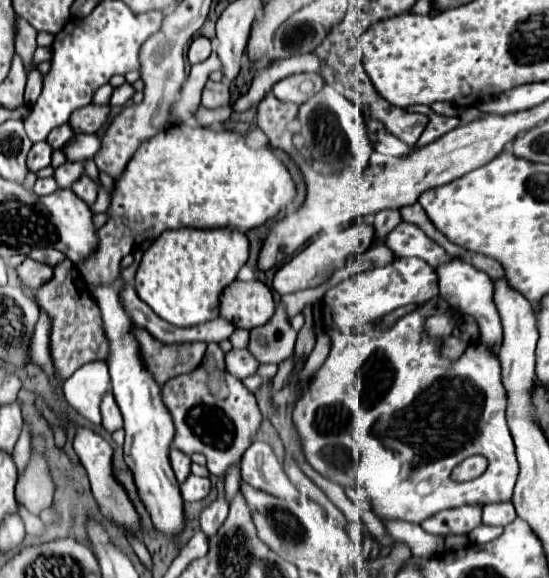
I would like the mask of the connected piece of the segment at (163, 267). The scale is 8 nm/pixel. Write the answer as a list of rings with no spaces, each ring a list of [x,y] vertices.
[[[218,228],[166,230],[144,252],[136,272],[136,292],[162,320],[178,328],[190,328],[220,316],[220,296],[248,260],[244,232]]]

